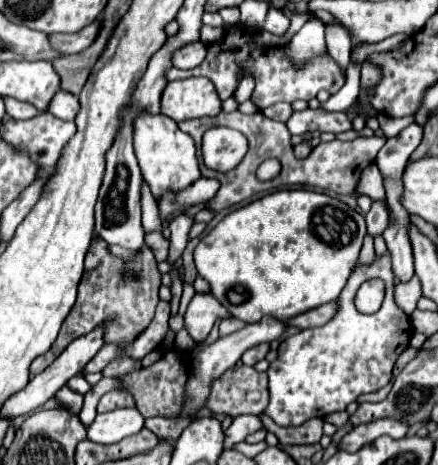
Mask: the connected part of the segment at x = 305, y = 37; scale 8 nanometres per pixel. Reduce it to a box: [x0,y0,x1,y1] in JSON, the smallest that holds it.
[285,20,327,65]

